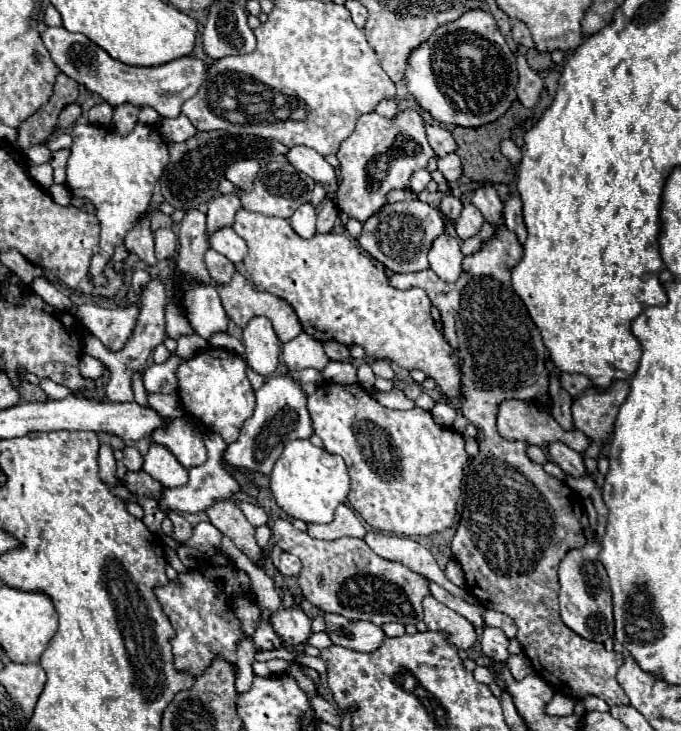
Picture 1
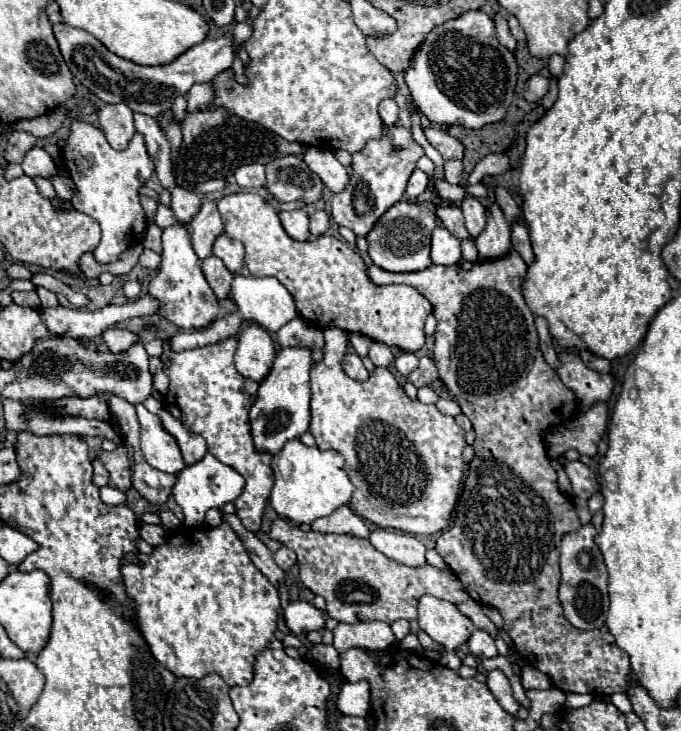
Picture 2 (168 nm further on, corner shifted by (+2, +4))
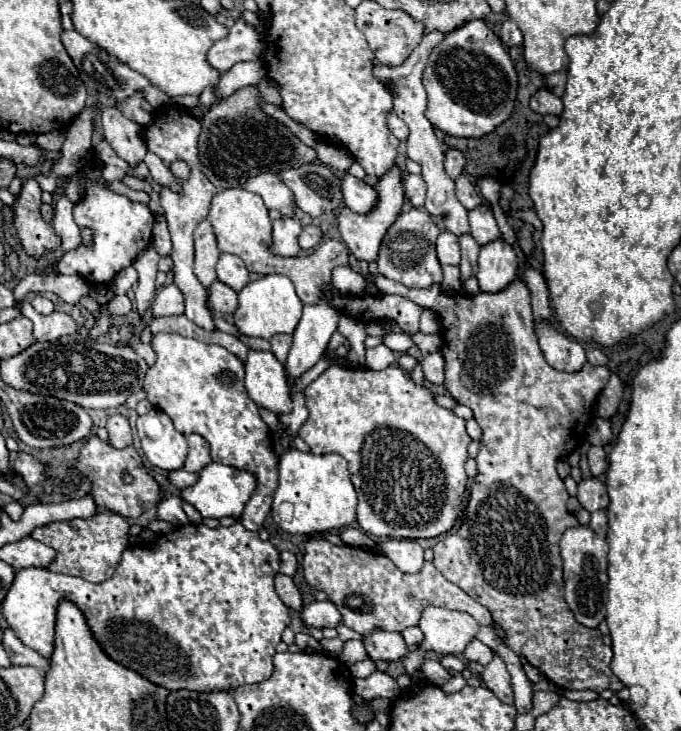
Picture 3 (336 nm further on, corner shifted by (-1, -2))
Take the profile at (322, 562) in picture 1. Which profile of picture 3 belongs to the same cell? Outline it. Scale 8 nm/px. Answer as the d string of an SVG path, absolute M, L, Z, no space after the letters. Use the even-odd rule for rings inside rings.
M309 540L303 556L305 582L317 590L323 590L329 600L339 608L341 622L359 632L361 636L381 628L389 632L401 632L419 624L421 610L427 606L441 606L449 610L461 610L471 614L481 626L491 626L491 612L465 594L459 586L451 584L431 562L425 562L417 574L405 574L379 552L363 552L349 546L337 546L327 540Z

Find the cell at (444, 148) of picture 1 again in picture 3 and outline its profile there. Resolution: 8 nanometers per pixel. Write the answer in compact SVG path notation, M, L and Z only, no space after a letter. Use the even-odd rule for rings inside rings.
M447 148L445 152L447 160L445 160L445 170L451 178L457 178L461 172L463 172L463 166L465 166L465 156L461 150L457 148Z

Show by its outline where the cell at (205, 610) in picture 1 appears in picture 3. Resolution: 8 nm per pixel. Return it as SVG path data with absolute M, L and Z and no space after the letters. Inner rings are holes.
M241 522L225 528L207 528L205 524L187 524L181 528L175 528L173 532L159 536L153 544L135 544L129 546L123 552L121 562L117 564L117 570L113 574L113 578L101 582L101 584L91 584L83 578L77 576L69 576L69 574L55 574L49 572L47 568L23 568L15 574L15 580L5 596L5 600L1 602L1 612L9 624L9 628L15 632L15 636L29 648L33 648L35 652L39 652L43 658L49 658L53 652L53 630L55 630L55 612L57 612L57 604L61 600L71 600L85 614L89 628L93 630L93 636L97 638L97 642L105 648L105 652L117 660L119 664L139 672L141 676L145 676L147 680L165 686L167 690L179 690L179 688L187 688L187 690L199 690L199 692L213 692L213 690L235 690L243 684L257 684L267 680L273 674L273 656L275 656L275 648L281 642L281 632L289 626L289 608L281 602L281 598L277 596L275 588L273 588L273 578L279 572L279 552L275 550L275 546L271 542L263 542L259 538L257 532L249 532L243 528Z

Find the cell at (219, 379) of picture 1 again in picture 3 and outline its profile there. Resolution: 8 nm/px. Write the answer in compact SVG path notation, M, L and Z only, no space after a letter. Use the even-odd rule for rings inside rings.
M163 332L155 334L153 340L151 340L151 346L157 352L157 360L147 370L147 376L145 376L147 400L155 408L163 410L173 420L175 428L181 434L185 434L185 436L187 434L203 436L211 446L213 462L227 464L227 466L233 466L233 468L239 468L239 470L247 470L257 478L257 488L255 488L253 496L249 498L249 502L245 504L245 510L239 516L239 522L247 530L259 532L261 526L263 526L265 516L271 510L273 492L277 490L277 478L279 478L277 464L279 464L279 460L277 460L277 454L273 450L273 440L271 440L269 426L261 420L261 416L257 412L257 404L245 392L243 362L223 346L215 346L215 344L207 346L207 344L201 344L193 338L185 338L185 336L179 336L179 334L163 334Z

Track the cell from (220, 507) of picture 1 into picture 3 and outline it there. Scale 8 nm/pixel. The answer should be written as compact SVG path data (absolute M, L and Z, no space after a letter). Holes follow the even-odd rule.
M277 574L277 576L275 576L275 590L277 590L279 598L281 598L289 608L293 608L293 610L297 610L297 612L303 608L303 604L301 604L301 594L299 594L297 586L293 584L293 580L291 580L289 576Z

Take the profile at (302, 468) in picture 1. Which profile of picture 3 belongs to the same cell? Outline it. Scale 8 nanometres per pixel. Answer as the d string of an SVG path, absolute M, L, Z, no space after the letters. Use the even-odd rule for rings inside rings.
M289 448L279 458L279 486L273 494L273 520L289 534L329 532L349 526L355 520L357 494L349 478L347 462L339 454L315 456Z

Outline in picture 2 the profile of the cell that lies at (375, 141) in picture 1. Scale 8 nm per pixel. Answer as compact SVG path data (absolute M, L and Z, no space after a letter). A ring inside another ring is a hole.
M386 126L386 132L378 140L370 140L360 152L352 154L352 176L344 192L332 196L332 220L338 226L350 228L356 236L366 236L374 222L396 202L404 200L406 182L416 168L418 158L424 156L424 150L412 140L408 128Z

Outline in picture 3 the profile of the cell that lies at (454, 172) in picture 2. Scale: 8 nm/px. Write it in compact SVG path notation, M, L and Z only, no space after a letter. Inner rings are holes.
M463 174L455 180L455 194L457 194L459 202L461 202L467 210L473 210L475 206L481 204L481 194L477 194L475 186L473 186L473 184L469 182L469 178L463 176Z

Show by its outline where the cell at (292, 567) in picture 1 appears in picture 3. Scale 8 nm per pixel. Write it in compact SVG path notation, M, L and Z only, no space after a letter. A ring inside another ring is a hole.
M281 552L281 574L293 576L297 570L297 558L293 552Z

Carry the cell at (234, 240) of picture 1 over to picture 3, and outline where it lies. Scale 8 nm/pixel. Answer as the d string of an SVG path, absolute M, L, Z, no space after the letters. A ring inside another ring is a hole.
M221 254L217 262L217 278L227 286L231 286L233 290L241 290L249 282L249 272L239 256Z

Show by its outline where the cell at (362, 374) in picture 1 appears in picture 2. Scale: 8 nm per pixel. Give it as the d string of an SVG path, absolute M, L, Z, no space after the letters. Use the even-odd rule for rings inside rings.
M350 334L348 336L350 338L350 344L354 346L354 350L356 350L356 354L362 358L362 356L366 356L368 354L368 348L370 348L370 338L366 338L366 336L362 336L362 334Z

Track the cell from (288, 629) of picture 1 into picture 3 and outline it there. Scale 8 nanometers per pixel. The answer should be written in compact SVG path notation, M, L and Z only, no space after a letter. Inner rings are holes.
M311 602L303 608L301 620L307 628L335 628L341 622L341 614L333 602Z

